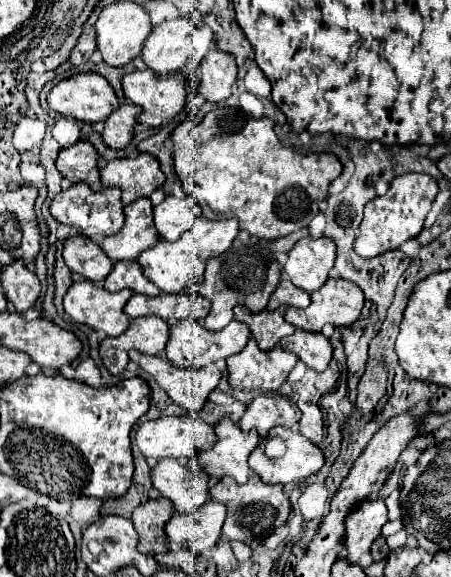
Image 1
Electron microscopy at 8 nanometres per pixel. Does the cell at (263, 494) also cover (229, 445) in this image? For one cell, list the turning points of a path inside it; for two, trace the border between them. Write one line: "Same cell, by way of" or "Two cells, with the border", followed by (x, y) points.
Two cells, with the border (214, 480), (230, 476), (233, 477), (233, 480), (236, 480), (239, 484), (244, 484), (246, 481), (248, 481), (248, 477), (251, 472)

